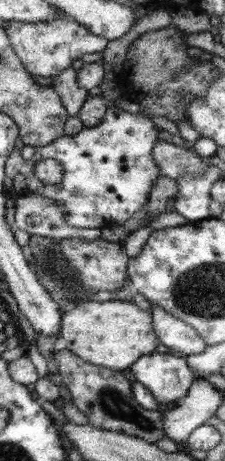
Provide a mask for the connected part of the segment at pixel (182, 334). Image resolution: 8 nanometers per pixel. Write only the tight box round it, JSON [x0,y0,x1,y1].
[151,303,207,355]

